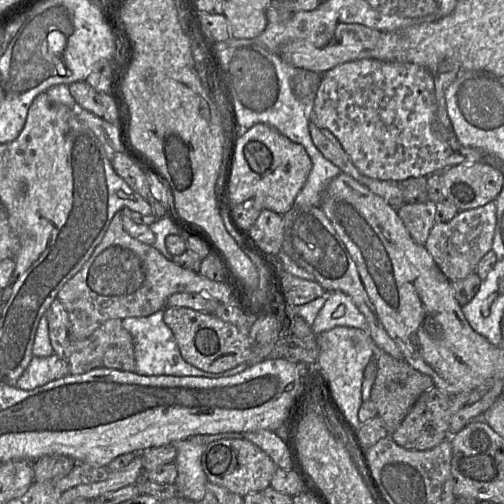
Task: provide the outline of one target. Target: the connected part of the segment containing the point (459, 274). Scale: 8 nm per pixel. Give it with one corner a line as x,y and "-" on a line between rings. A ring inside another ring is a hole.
491,201
478,208
459,211
449,222
436,222
424,246
450,281
463,279
475,271
483,256
492,249
495,224
496,204

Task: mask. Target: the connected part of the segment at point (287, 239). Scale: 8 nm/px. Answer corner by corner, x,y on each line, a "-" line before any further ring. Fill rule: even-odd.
293,206
282,216
283,244
281,249
300,267
312,274
314,280
327,292
341,291
348,295
358,310
364,315
367,322
367,330
373,342
393,358
403,360
403,353
389,336
379,319
354,261
320,207

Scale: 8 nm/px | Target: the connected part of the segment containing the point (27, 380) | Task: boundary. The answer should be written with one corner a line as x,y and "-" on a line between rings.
56,353
47,357
33,356
16,386
22,390
33,390
68,374
68,365

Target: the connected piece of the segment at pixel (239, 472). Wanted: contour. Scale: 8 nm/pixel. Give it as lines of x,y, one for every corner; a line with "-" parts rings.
243,438
218,439
209,443
201,457
201,465
208,481
244,497
262,492
271,484
278,468
273,460
257,445

